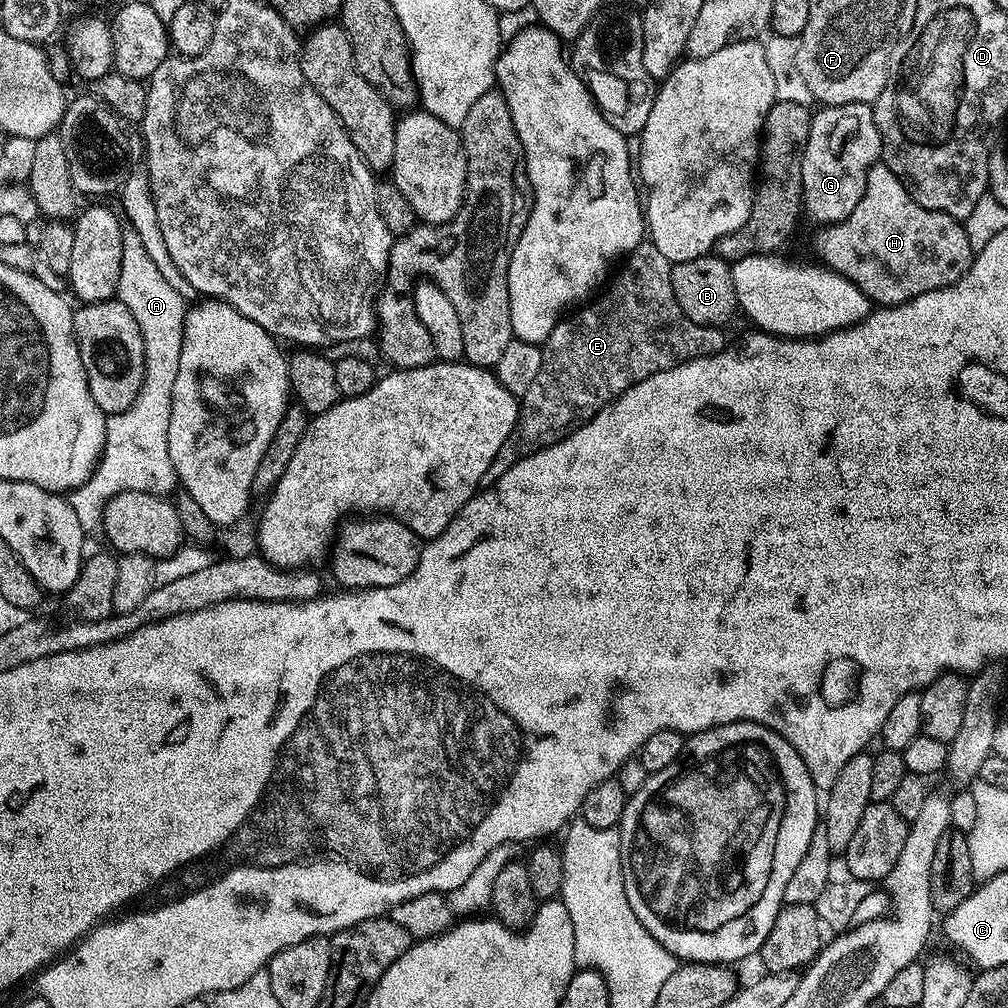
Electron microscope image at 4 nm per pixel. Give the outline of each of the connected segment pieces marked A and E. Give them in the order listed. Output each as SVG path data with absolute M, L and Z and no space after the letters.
M127 229L120 237L122 246L122 274L118 274L116 296L121 304L134 314L138 330L142 334L144 364L150 364L152 372L174 370L178 358L182 358L182 338L184 337L184 313L186 302L181 294L166 282L165 276L154 266L153 259L146 252L141 238L133 229Z
M650 242L640 243L634 251L628 253L623 264L624 269L617 276L615 273L611 277L610 283L595 299L576 310L581 312L573 311L561 318L544 341L542 370L538 370L538 378L530 382L530 390L526 390L526 394L519 401L520 416L516 419L516 429L506 438L494 462L490 462L486 474L482 474L481 489L492 488L494 482L498 482L498 478L506 474L506 470L510 470L510 466L540 448L548 448L558 443L575 428L583 426L587 420L593 420L611 400L617 400L631 384L642 382L656 372L673 368L687 360L712 356L726 347L726 340L720 333L723 331L719 327L699 324L686 318L682 306L678 306L678 298L674 298L673 263L666 258L666 254L662 254L662 250L658 250L658 246Z

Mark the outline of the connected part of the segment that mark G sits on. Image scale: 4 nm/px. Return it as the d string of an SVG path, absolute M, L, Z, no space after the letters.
M830 104L817 109L812 117L810 134L802 158L802 208L810 219L817 220L820 226L827 226L846 219L850 210L858 206L862 194L866 194L866 176L881 159L884 143L872 113L872 104Z

